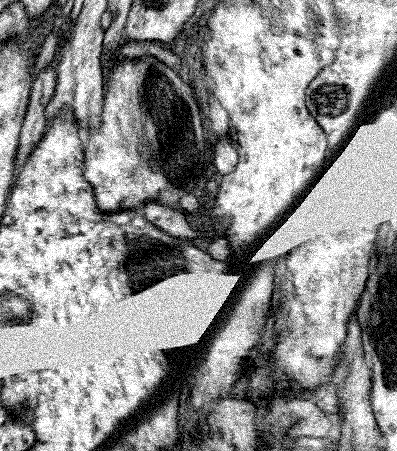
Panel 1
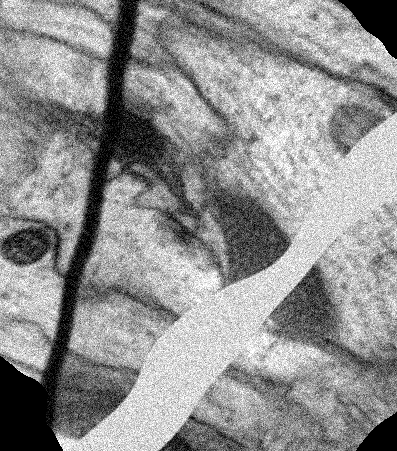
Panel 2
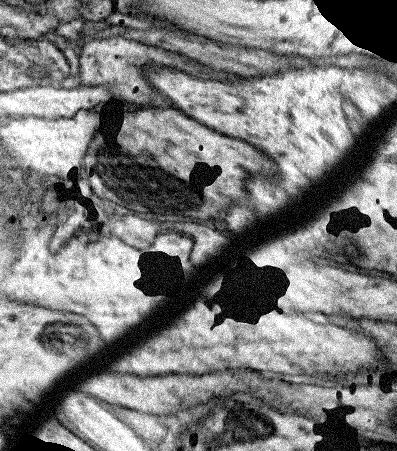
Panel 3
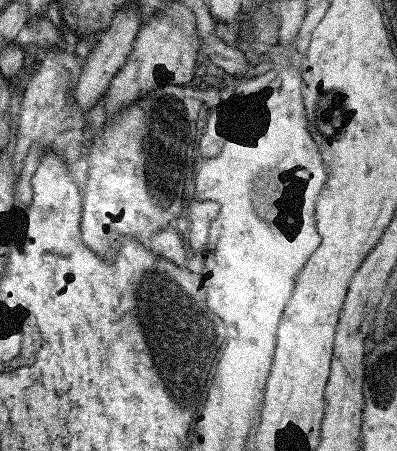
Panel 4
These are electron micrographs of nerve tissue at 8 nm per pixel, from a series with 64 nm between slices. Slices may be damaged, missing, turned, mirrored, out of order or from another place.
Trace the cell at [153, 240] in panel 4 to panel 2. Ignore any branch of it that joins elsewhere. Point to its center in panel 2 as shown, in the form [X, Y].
[193, 177]

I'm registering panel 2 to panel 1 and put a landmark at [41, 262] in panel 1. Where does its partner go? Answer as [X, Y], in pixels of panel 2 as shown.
[299, 122]

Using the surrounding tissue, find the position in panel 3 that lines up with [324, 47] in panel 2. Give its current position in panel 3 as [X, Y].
[302, 41]

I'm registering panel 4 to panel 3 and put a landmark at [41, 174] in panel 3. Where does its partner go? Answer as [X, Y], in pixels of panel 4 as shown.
[206, 42]

